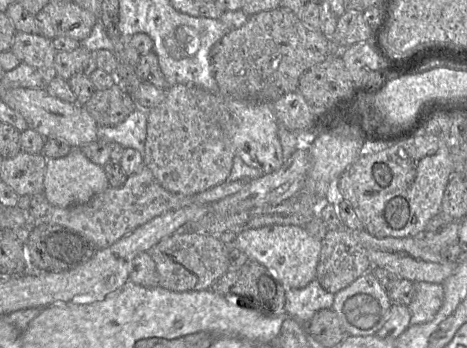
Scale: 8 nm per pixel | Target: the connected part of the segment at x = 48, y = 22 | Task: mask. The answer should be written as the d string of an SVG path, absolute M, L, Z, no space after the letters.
M50 1L36 14L38 33L49 38L68 37L82 42L99 16L82 8L74 1Z

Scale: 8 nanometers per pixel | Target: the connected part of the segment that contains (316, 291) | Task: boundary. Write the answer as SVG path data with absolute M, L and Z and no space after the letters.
M317 279L303 288L285 287L285 291L285 312L302 321L309 321L317 311L334 303L335 294L327 292Z

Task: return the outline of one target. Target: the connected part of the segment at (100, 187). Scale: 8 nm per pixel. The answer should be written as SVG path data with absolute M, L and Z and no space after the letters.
M72 148L65 157L47 159L43 193L51 206L66 208L84 204L108 187L103 166L91 162L79 148Z

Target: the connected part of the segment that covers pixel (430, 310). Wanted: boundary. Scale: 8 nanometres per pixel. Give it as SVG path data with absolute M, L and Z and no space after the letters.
M414 282L414 296L408 305L411 313L410 325L431 321L441 308L443 299L442 284Z

